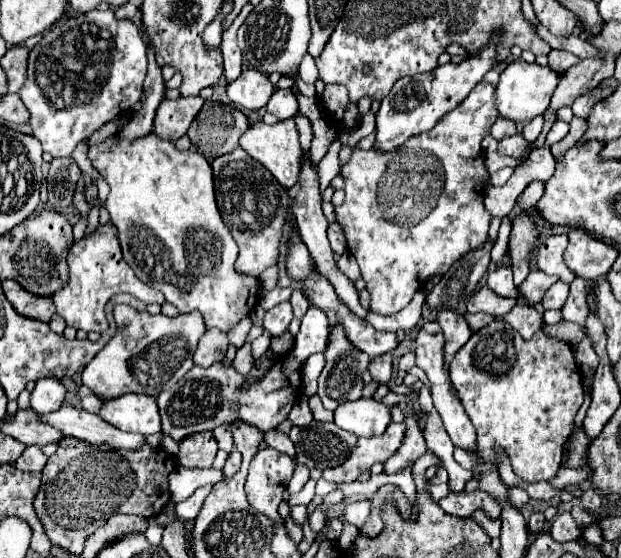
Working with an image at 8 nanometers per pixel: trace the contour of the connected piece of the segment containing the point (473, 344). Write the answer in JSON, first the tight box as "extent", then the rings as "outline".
{"extent":[450,319,584,481],"outline":[[[496,319],[474,333],[468,343],[456,353],[450,365],[450,379],[460,395],[466,415],[476,429],[478,453],[486,461],[498,465],[496,447],[500,447],[508,455],[514,473],[522,481],[552,481],[556,477],[564,445],[572,433],[572,419],[584,401],[580,371],[568,343],[546,337],[542,331],[538,331],[530,341],[524,341],[506,321]]]}

